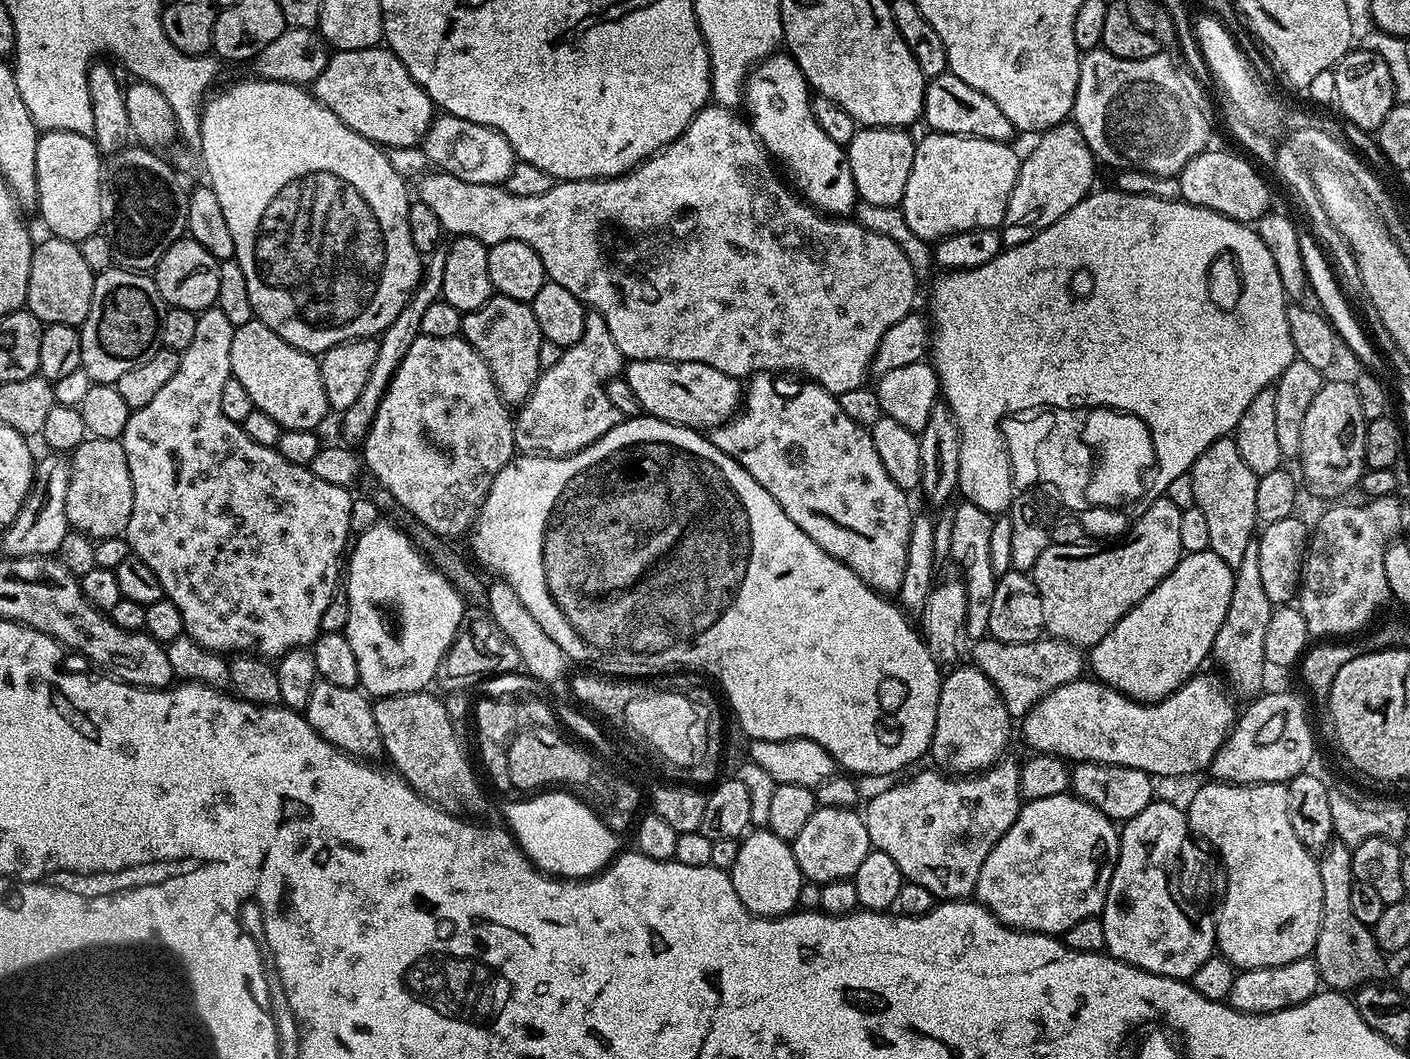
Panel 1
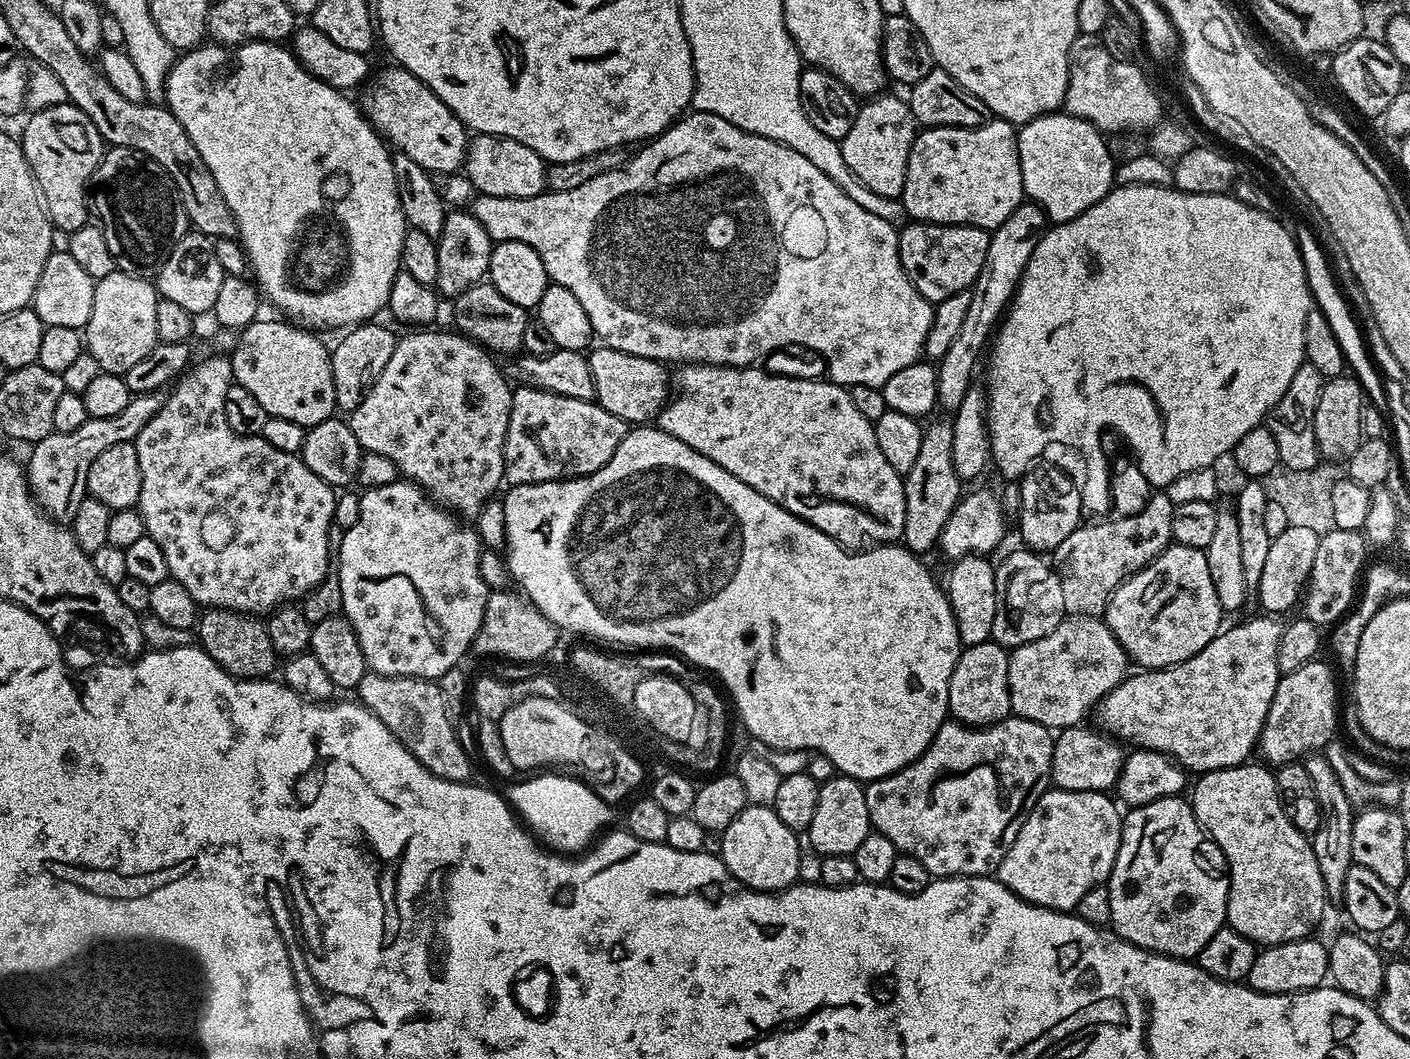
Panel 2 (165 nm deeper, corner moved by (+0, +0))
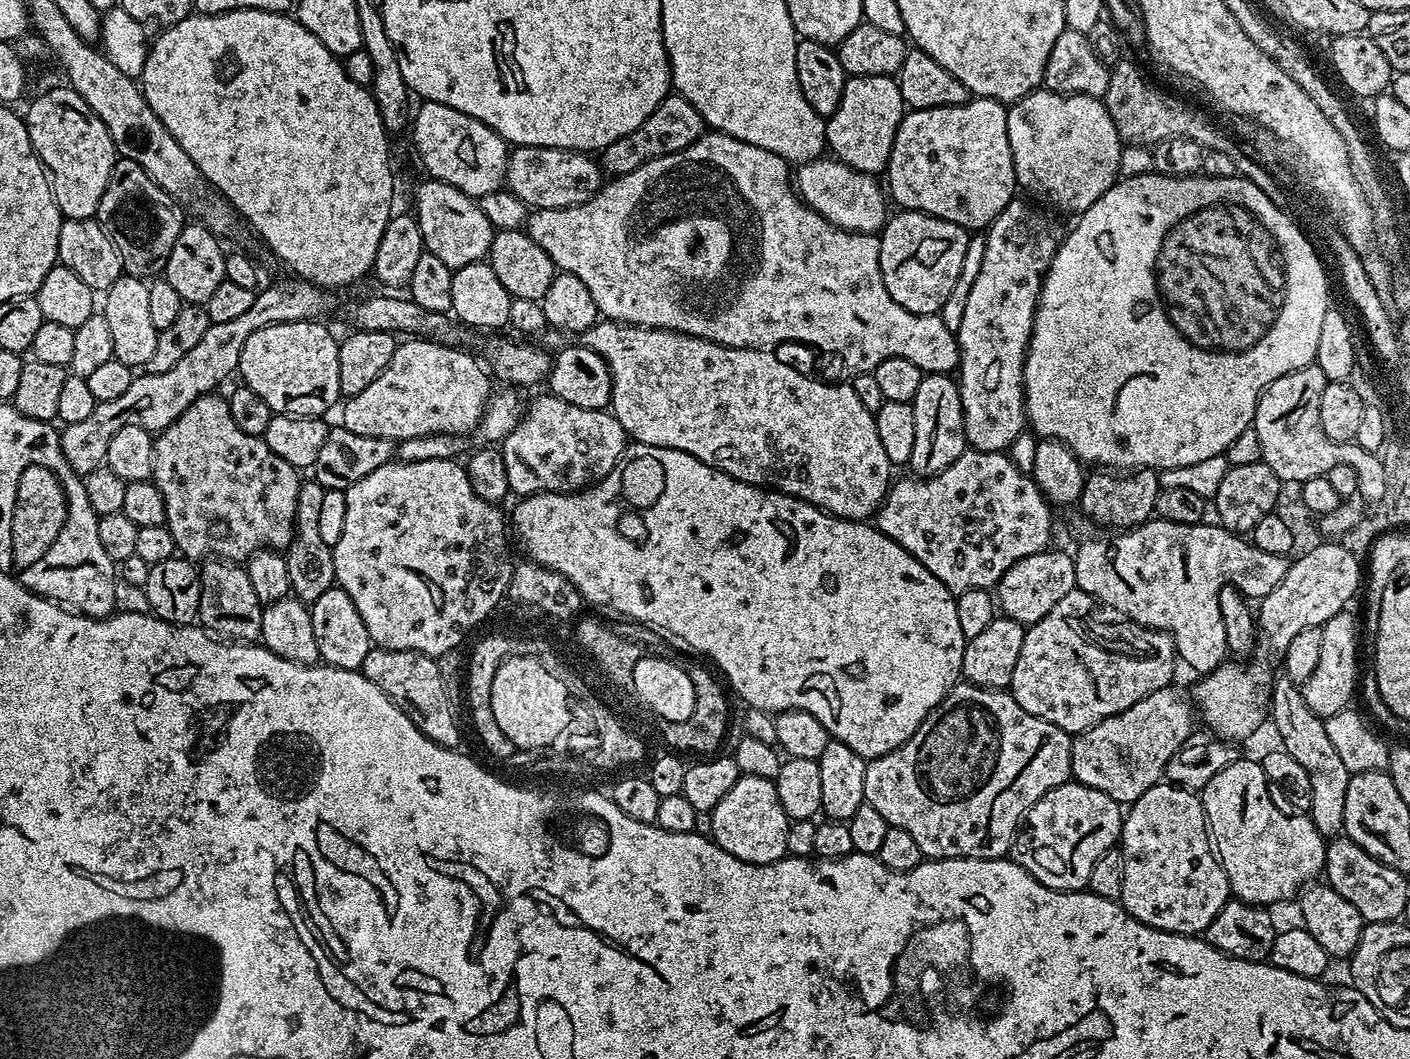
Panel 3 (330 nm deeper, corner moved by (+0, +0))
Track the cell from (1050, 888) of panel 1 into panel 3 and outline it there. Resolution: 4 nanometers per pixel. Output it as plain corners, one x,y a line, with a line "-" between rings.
1069,782
1050,790
1028,811
1022,821
1022,827
1014,837
1010,849
1011,859
1021,864
1042,886
1059,892
1078,892
1087,889
1090,870
1094,862
1106,854
1106,850
1117,847
1122,827
1122,808
1114,798
1102,794
1085,784

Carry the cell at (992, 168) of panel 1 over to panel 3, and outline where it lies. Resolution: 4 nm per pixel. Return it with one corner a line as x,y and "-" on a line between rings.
972,98
958,106
905,111
894,134
894,148
890,150
887,195
891,199
893,196
901,209
925,212
969,230
987,229
1018,192
1010,138
1006,134
1007,117
1008,109
1001,101
983,98

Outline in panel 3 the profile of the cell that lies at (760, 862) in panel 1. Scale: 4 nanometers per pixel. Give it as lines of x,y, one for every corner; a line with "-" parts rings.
741,775
734,787
711,810
713,816
713,834
711,839
726,850
726,854
734,854
742,862
751,864
773,864
788,855
786,850
786,834
790,823
786,810
782,810
782,802
778,802
778,790
775,780

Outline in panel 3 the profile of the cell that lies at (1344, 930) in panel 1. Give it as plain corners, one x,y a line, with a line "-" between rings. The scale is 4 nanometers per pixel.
1281,675
1270,689
1270,724
1271,720
1284,743
1281,744
1282,750
1290,754
1290,758
1295,758
1299,764
1306,766
1306,774
1310,774
1310,815
1313,826
1326,838
1341,835
1344,831
1346,786
1350,773
1326,734
1325,717
1314,714
1314,710
1306,706
1303,691
1289,676

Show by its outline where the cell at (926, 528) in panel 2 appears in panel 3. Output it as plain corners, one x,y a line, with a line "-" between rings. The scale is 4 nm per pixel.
925,374
911,402
914,410
914,450
907,462
917,477
936,476
966,450
960,385
948,374

